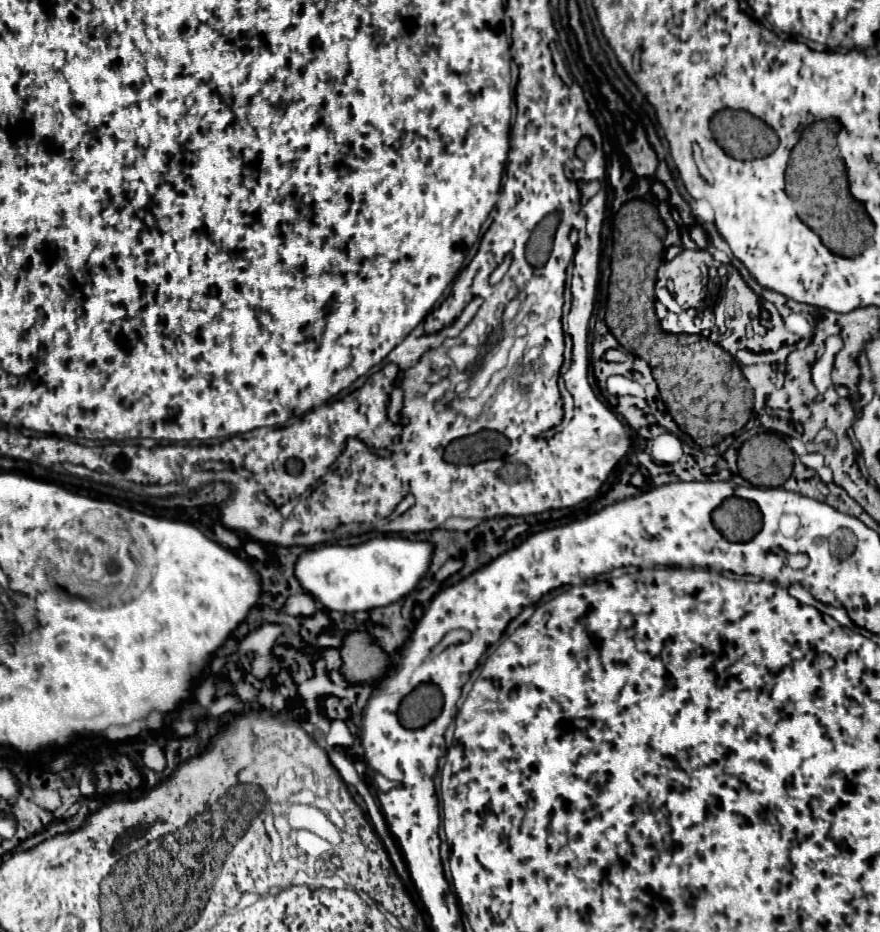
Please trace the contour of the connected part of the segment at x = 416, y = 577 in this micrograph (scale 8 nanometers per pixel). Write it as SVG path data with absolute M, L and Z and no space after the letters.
M378 535L361 545L323 545L306 549L295 563L295 577L305 593L325 609L359 613L391 605L407 597L425 577L435 545L431 541L409 541L397 535Z

